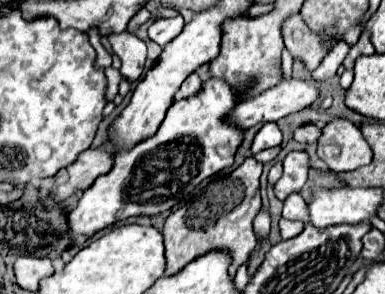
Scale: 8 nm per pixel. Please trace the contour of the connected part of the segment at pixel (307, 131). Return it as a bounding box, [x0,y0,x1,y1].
[293,124,321,144]

